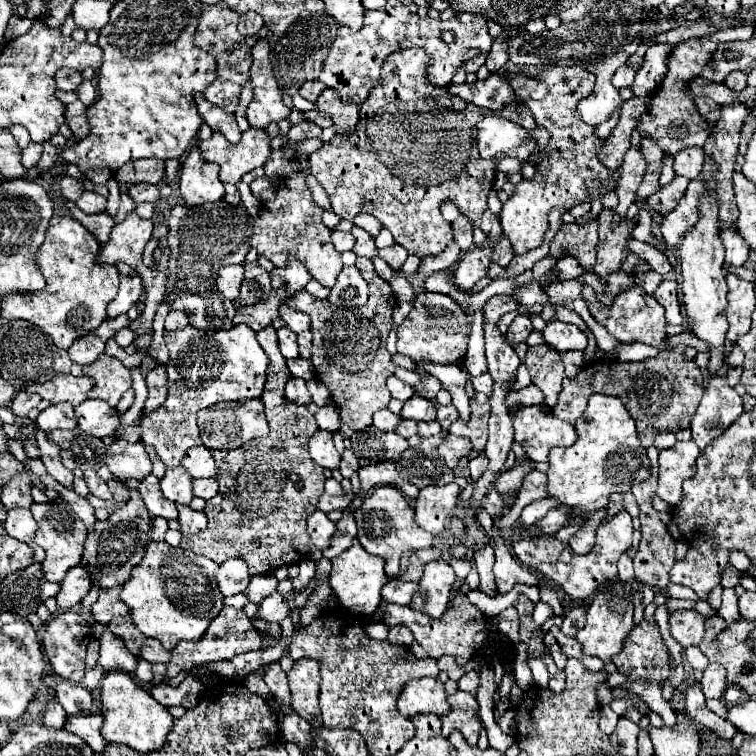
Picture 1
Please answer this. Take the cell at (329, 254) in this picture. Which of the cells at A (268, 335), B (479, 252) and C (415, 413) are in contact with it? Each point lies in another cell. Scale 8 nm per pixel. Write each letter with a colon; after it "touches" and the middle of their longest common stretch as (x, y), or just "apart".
A: apart
B: apart
C: apart

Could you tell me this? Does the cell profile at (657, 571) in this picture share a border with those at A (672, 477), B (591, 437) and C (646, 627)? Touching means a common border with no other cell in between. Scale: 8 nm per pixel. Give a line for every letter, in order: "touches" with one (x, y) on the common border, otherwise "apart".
A: touches (657, 484)
B: touches (638, 481)
C: apart

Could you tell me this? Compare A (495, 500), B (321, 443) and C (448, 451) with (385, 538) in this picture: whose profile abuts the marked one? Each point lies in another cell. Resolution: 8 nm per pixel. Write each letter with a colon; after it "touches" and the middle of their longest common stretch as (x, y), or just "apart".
A: apart
B: apart
C: apart

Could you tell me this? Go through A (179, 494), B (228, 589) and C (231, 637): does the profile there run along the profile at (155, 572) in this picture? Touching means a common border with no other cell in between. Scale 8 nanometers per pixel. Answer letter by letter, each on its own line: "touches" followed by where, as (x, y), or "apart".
A: apart
B: touches (217, 583)
C: touches (202, 634)

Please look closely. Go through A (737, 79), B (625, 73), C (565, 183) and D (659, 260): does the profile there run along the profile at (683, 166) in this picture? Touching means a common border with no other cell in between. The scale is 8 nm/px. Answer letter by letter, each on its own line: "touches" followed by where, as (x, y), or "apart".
A: apart
B: apart
C: apart
D: apart

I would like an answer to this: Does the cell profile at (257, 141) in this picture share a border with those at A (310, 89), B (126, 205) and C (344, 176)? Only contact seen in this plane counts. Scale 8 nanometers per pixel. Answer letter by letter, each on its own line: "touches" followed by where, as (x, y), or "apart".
A: apart
B: apart
C: apart

